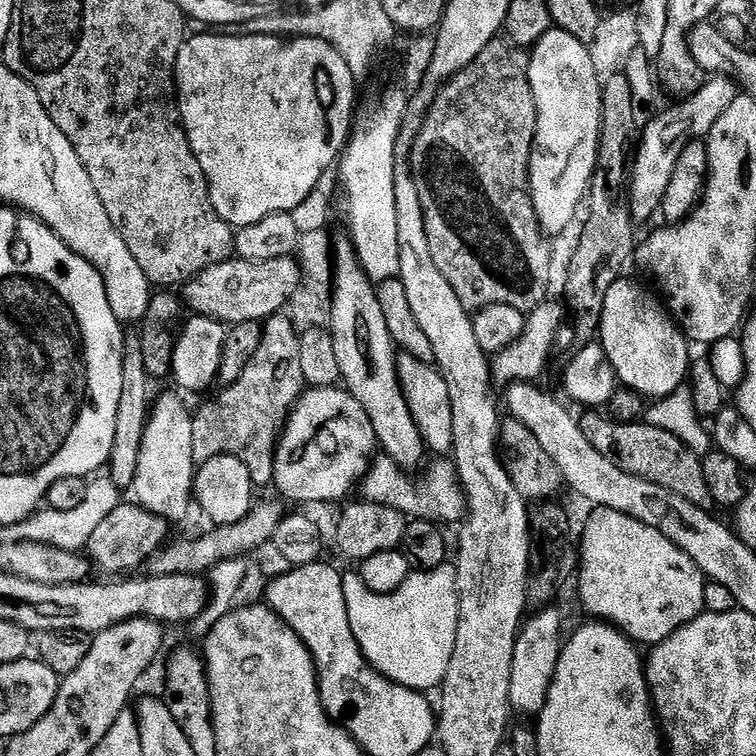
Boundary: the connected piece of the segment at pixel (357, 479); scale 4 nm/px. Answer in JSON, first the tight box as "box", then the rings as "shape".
{"box":[276,387,378,504],"shape":[[[343,387],[308,388],[296,403],[280,442],[276,445],[276,479],[277,488],[288,500],[296,504],[328,504],[331,500],[343,501],[352,487],[359,485],[371,468],[377,455],[378,445],[374,426],[370,426],[370,418],[366,418],[366,410],[358,406],[358,402]]]}

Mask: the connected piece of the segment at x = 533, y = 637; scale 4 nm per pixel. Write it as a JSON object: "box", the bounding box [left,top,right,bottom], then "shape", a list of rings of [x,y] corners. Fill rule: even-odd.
{"box":[510,606,564,714],"shape":[[[549,606],[535,613],[536,617],[529,619],[520,629],[514,646],[514,662],[510,674],[511,707],[518,713],[533,712],[539,714],[548,701],[552,680],[555,678],[558,658],[562,647],[560,631],[564,628],[564,620],[555,612],[555,607]]]}

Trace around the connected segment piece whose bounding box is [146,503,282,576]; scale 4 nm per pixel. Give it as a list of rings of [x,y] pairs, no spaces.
[[[257,503],[248,516],[233,525],[213,527],[213,532],[200,536],[197,540],[180,540],[177,544],[167,543],[161,547],[155,556],[149,558],[146,565],[147,575],[169,576],[170,574],[186,574],[194,576],[204,574],[216,564],[224,560],[233,560],[236,557],[247,557],[247,552],[256,554],[264,543],[273,542],[275,528],[282,519],[282,511],[276,504]]]

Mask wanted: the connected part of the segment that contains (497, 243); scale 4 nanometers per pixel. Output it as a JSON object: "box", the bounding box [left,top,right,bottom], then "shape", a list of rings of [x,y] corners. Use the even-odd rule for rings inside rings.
{"box":[412,38,552,314],"shape":[[[497,38],[497,39],[494,39],[494,40],[492,40],[492,41],[491,41],[491,42],[490,42],[490,46],[486,46],[486,50],[482,50],[482,54],[478,54],[478,58],[474,58],[474,62],[470,62],[470,66],[466,66],[466,67],[465,67],[465,68],[464,68],[464,69],[463,69],[463,70],[462,70],[462,71],[461,71],[461,72],[459,72],[459,73],[458,73],[458,75],[456,75],[456,76],[455,76],[455,77],[454,77],[454,78],[453,78],[453,80],[449,80],[449,81],[448,81],[448,83],[447,83],[447,84],[445,84],[445,85],[444,85],[444,87],[443,87],[443,88],[441,88],[441,89],[440,89],[440,92],[439,92],[439,94],[437,94],[437,95],[436,95],[436,101],[435,101],[435,102],[433,102],[433,103],[432,103],[432,108],[431,108],[431,110],[429,110],[429,111],[428,111],[428,116],[427,116],[427,118],[425,118],[425,119],[424,119],[424,125],[423,125],[423,126],[422,126],[422,130],[421,130],[421,131],[420,131],[420,132],[419,132],[419,134],[417,134],[417,136],[416,136],[416,145],[415,145],[415,146],[413,146],[413,148],[412,148],[412,154],[413,154],[413,157],[414,157],[414,160],[415,160],[415,163],[416,163],[416,164],[417,164],[417,165],[418,165],[418,168],[419,168],[419,171],[420,171],[420,172],[421,172],[421,173],[422,173],[422,176],[423,176],[423,172],[422,172],[422,171],[424,171],[424,176],[425,176],[425,178],[426,178],[426,179],[428,179],[428,188],[429,188],[429,189],[428,189],[428,188],[427,188],[427,191],[428,191],[428,192],[429,192],[429,193],[430,193],[430,196],[431,196],[431,192],[430,192],[430,191],[432,191],[432,196],[433,196],[433,198],[434,198],[434,199],[436,199],[436,200],[432,200],[432,196],[431,196],[431,198],[428,198],[428,199],[425,199],[425,202],[424,202],[424,217],[425,217],[425,218],[426,218],[426,232],[427,232],[427,234],[428,234],[428,237],[429,237],[429,238],[430,238],[430,252],[431,252],[431,253],[432,253],[432,254],[434,254],[434,262],[435,262],[435,263],[437,263],[437,265],[438,265],[438,270],[442,270],[442,274],[446,274],[446,282],[450,282],[450,286],[454,286],[454,294],[458,294],[458,298],[459,298],[459,299],[460,299],[460,301],[461,301],[461,302],[462,302],[462,306],[463,306],[463,307],[464,307],[464,308],[467,308],[467,309],[468,309],[468,311],[469,311],[469,313],[472,313],[472,314],[475,314],[475,313],[477,313],[477,312],[479,312],[479,311],[480,311],[480,309],[482,309],[482,308],[485,308],[485,307],[486,307],[486,306],[498,306],[498,305],[499,305],[499,304],[501,304],[501,305],[502,305],[502,306],[514,306],[514,310],[522,310],[522,311],[523,311],[523,312],[524,312],[524,313],[525,313],[525,314],[527,314],[527,313],[530,313],[530,312],[533,312],[533,310],[535,310],[535,309],[536,309],[536,307],[538,307],[538,306],[539,306],[539,304],[543,304],[543,303],[544,303],[544,301],[545,301],[545,300],[547,300],[547,299],[549,299],[549,296],[550,296],[550,292],[548,292],[548,287],[550,287],[550,286],[551,286],[551,284],[552,284],[552,248],[551,248],[551,246],[550,246],[550,245],[548,245],[548,243],[550,243],[550,240],[549,240],[549,237],[548,237],[548,236],[547,236],[547,235],[546,235],[546,233],[545,233],[545,231],[544,231],[544,229],[543,229],[543,228],[541,228],[541,227],[540,227],[540,219],[539,219],[539,218],[538,218],[538,214],[537,214],[537,213],[536,213],[536,210],[535,210],[535,206],[534,206],[534,202],[533,202],[533,201],[532,201],[532,186],[531,186],[531,182],[530,182],[530,162],[531,162],[531,161],[532,161],[532,149],[533,149],[533,147],[534,147],[534,145],[535,145],[535,142],[536,142],[536,103],[535,103],[535,102],[534,102],[534,90],[533,90],[533,89],[532,89],[532,87],[531,87],[531,86],[530,86],[530,74],[529,74],[529,73],[528,73],[528,62],[529,62],[529,59],[530,59],[530,56],[529,56],[529,53],[528,53],[528,52],[527,52],[527,51],[525,51],[525,49],[523,49],[523,48],[521,48],[521,47],[520,47],[520,45],[518,45],[518,44],[513,44],[513,43],[512,43],[512,41],[511,41],[511,40],[509,40],[509,39],[507,39],[507,38]]]}

